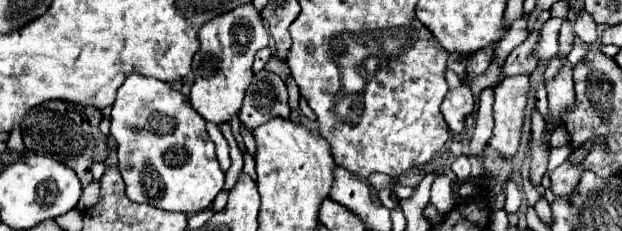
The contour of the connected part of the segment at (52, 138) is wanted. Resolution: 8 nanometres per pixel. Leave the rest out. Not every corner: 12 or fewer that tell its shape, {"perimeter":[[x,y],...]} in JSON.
{"perimeter":[[48,101],[26,113],[28,153],[68,165],[88,187],[106,161],[102,111]]}

